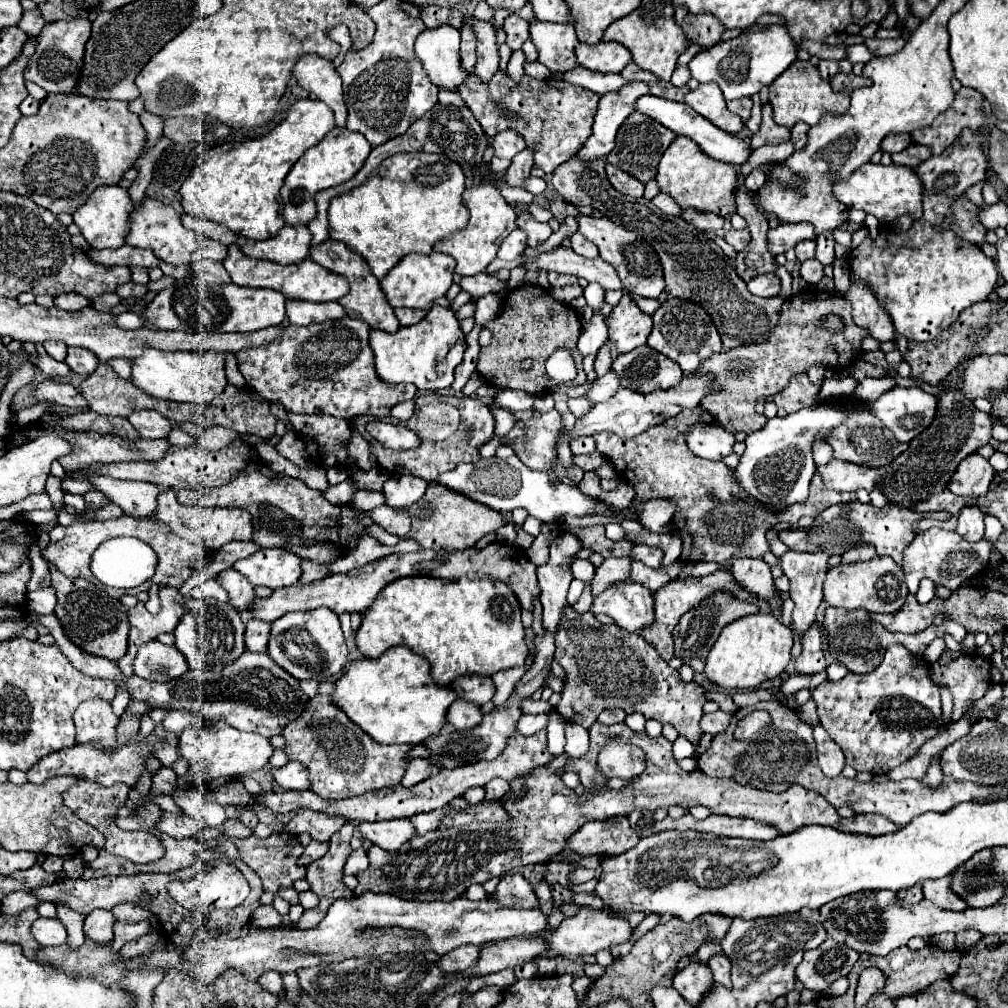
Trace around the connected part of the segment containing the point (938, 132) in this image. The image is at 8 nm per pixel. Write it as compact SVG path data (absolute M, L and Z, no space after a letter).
M962 87L956 93L952 107L940 113L930 127L910 133L912 141L930 147L932 155L942 155L942 151L950 147L964 129L970 129L972 133L976 133L982 127L986 117L980 109L980 101L982 101L982 95L978 91Z

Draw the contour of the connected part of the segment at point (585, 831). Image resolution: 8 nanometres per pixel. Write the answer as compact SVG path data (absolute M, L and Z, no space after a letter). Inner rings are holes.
M618 817L618 819L608 819L606 823L586 823L580 831L576 831L564 849L564 855L576 853L580 857L592 857L592 855L622 855L630 847L636 845L636 841L626 841L628 839L638 839L636 829L628 821L628 817Z

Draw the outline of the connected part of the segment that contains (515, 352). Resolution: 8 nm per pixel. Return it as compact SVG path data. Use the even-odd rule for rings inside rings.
M524 283L516 289L512 289L504 299L502 313L494 321L486 323L484 327L492 331L492 343L488 347L480 347L476 371L486 379L488 385L494 385L498 389L526 391L530 395L538 395L538 393L548 391L550 387L554 387L554 379L548 377L544 363L560 347L570 349L574 363L576 363L578 375L572 381L572 385L586 383L586 375L582 371L582 355L576 349L576 341L580 335L578 313L572 307L552 299L544 287ZM528 357L534 361L534 365L530 371L524 373L520 369L520 363Z

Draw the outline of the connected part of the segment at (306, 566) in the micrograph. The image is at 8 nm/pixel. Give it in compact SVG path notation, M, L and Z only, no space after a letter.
M308 559L302 561L302 569L304 569L304 573L300 577L300 583L312 583L316 579L324 579L326 571L328 571L326 565L318 565L318 563L308 561Z

